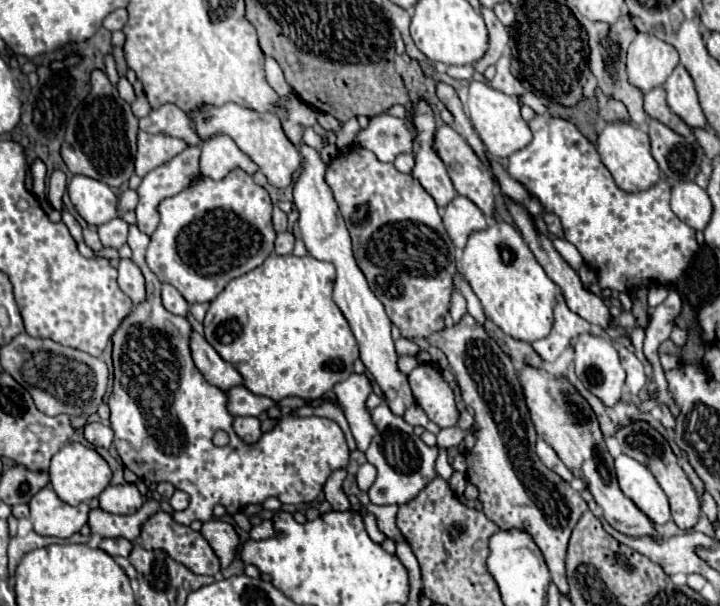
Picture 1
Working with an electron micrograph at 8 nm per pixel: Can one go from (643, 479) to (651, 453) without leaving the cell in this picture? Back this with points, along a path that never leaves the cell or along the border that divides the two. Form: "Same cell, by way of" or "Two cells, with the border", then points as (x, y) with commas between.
Two cells, with the border (623, 454), (636, 459), (636, 461), (643, 463), (650, 469), (656, 481), (658, 481), (658, 485), (660, 485), (668, 498), (671, 520)

